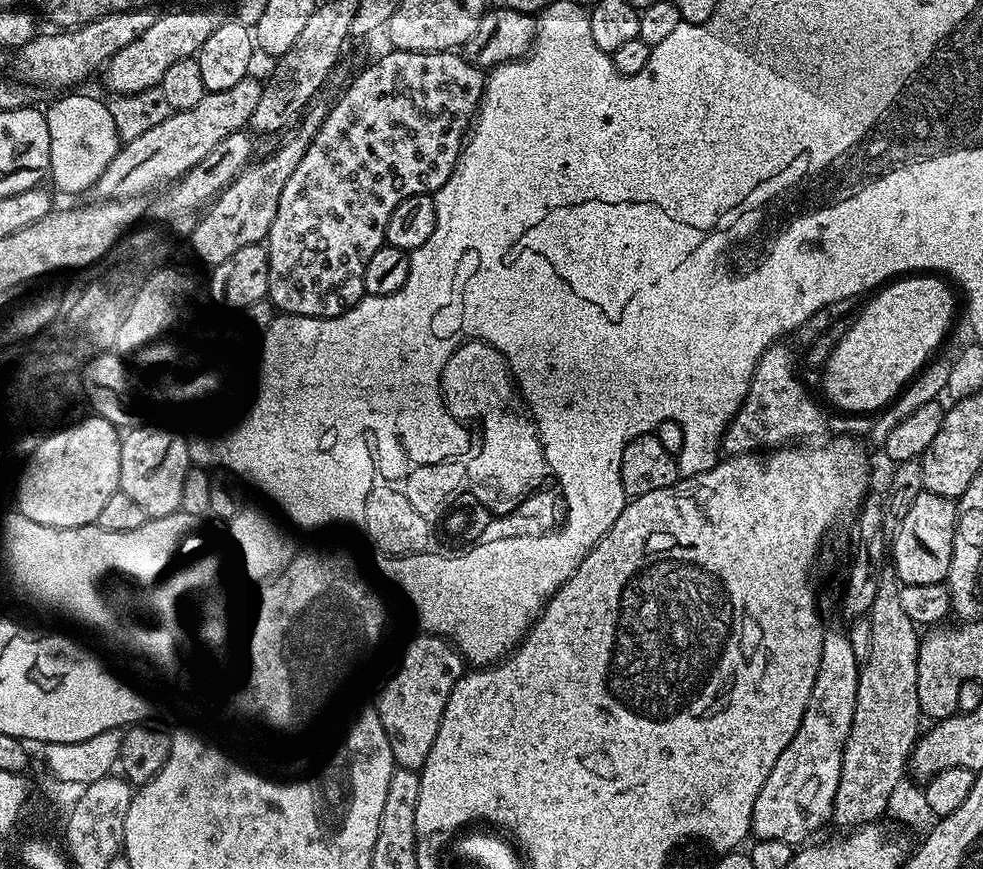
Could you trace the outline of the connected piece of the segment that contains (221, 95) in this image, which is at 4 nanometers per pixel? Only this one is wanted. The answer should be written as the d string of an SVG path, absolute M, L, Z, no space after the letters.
M249 74L242 78L242 82L230 86L230 90L205 92L198 106L172 112L165 121L146 130L144 134L121 143L102 178L98 178L94 187L95 195L100 198L138 196L147 193L147 188L155 184L179 180L185 172L202 162L202 158L206 158L206 154L210 154L210 150L214 150L214 146L218 146L226 134L234 134L249 127L254 106L258 106L261 87L261 81L256 81L255 75Z

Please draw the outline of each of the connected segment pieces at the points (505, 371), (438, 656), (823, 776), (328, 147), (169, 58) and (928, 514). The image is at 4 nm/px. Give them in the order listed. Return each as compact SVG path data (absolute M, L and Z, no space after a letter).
M467 340L461 344L442 370L440 389L444 392L444 403L457 420L477 420L480 423L484 431L483 447L494 464L496 460L496 473L492 476L494 483L501 484L508 492L516 491L520 496L531 497L549 479L548 459L537 439L537 425L526 411L508 360L493 344L485 340Z
M416 634L412 641L405 643L402 648L400 667L393 671L392 681L384 688L384 697L379 697L380 717L384 720L386 734L390 738L392 756L397 765L402 768L419 770L424 767L426 758L434 746L434 738L438 738L440 723L446 710L446 702L454 690L454 686L465 675L466 661L454 647L453 641L431 634Z
M829 627L822 642L822 658L818 674L814 678L814 690L802 714L798 734L794 734L790 746L786 746L786 750L778 754L778 762L774 762L774 770L770 770L766 786L762 786L762 790L758 792L758 802L754 802L751 835L756 840L778 838L778 842L800 846L807 841L804 840L807 836L814 835L824 823L832 820L834 794L838 794L838 778L842 774L842 754L846 738L850 734L850 726L854 722L854 702L858 698L860 666L861 661L858 656L856 660L851 638L840 628Z
M388 50L385 56L380 56L369 68L364 68L348 84L348 89L336 100L333 108L329 107L324 114L324 121L314 134L306 154L302 154L302 162L294 166L294 174L286 178L286 187L282 190L282 198L278 198L278 214L274 214L274 222L268 231L266 247L270 262L270 282L268 296L273 305L281 313L294 316L337 316L350 310L359 300L363 300L364 275L366 262L385 244L384 231L386 222L390 222L390 214L394 214L394 206L414 194L423 192L435 194L442 186L446 186L446 178L456 168L456 159L466 143L466 133L473 123L480 106L480 99L484 97L485 73L475 64L465 58L459 51L451 52L398 52Z
M192 8L189 12L168 12L157 15L154 26L150 26L144 33L138 34L130 46L118 50L103 65L104 84L109 88L109 93L131 93L155 88L162 82L162 74L174 62L182 62L182 58L193 58L199 52L202 42L218 30L226 19L216 8Z
M923 491L918 494L918 498L914 498L914 506L910 506L906 518L895 529L890 544L890 564L901 585L926 586L947 581L956 529L956 506L955 499L933 492Z

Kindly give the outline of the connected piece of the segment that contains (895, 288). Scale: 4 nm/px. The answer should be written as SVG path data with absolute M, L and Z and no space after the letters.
M912 274L883 285L824 364L824 392L829 402L844 412L876 414L887 408L929 363L931 352L943 342L952 324L956 304L947 286L932 274Z

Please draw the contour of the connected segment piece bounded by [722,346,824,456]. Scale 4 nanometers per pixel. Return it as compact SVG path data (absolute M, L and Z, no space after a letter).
M773 346L764 351L752 375L746 398L724 431L722 448L728 456L771 450L805 438L816 438L824 428L824 416L812 401L811 394L804 389L803 382L796 377L791 354L780 347Z

